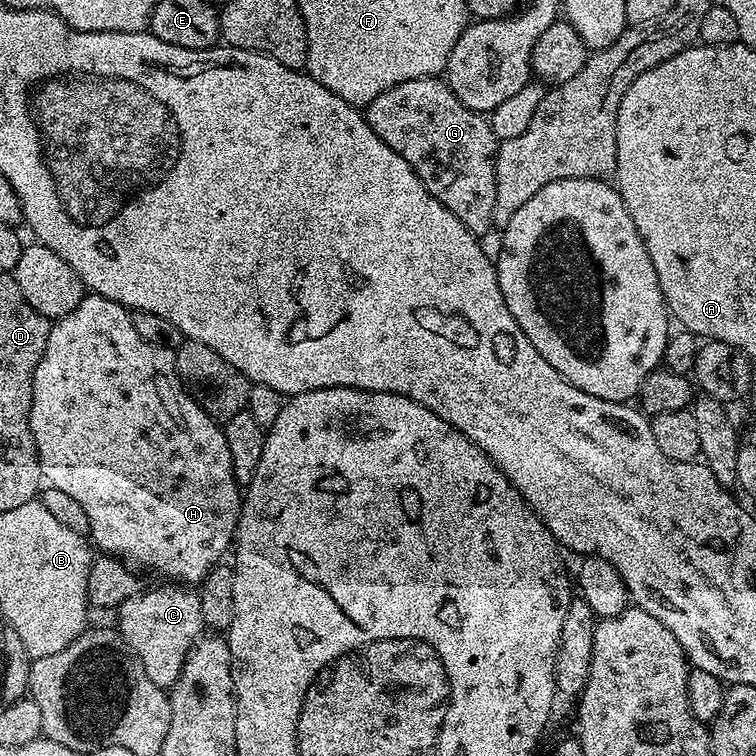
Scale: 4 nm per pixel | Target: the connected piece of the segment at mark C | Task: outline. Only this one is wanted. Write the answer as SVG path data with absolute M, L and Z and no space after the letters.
M168 582L163 586L165 588L149 587L120 605L118 631L124 644L140 661L142 670L146 670L146 678L168 690L180 676L186 654L205 631L205 626L202 622L200 597L191 587L176 582Z

